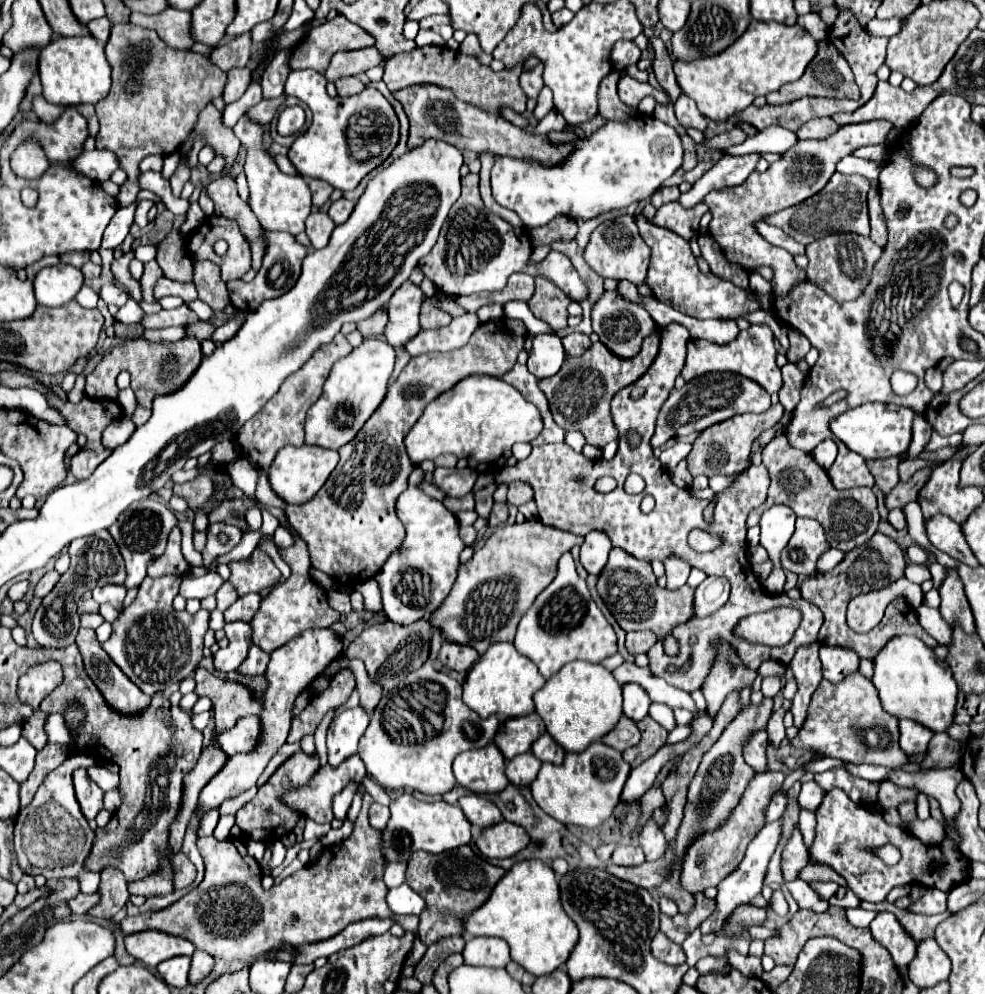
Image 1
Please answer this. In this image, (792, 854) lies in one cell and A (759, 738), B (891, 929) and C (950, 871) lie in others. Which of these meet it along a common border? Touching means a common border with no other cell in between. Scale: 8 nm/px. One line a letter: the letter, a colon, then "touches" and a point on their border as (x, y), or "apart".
A: apart
B: apart
C: touches (808, 855)

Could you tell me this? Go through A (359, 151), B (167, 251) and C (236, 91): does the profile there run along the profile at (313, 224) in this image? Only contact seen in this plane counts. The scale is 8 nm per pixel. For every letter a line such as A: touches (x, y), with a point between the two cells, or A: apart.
A: apart
B: apart
C: apart

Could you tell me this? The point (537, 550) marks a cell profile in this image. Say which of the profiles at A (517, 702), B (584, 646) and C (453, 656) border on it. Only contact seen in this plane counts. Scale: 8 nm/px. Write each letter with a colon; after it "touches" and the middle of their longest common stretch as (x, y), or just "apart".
A: touches (494, 643)
B: touches (539, 593)
C: touches (464, 645)

